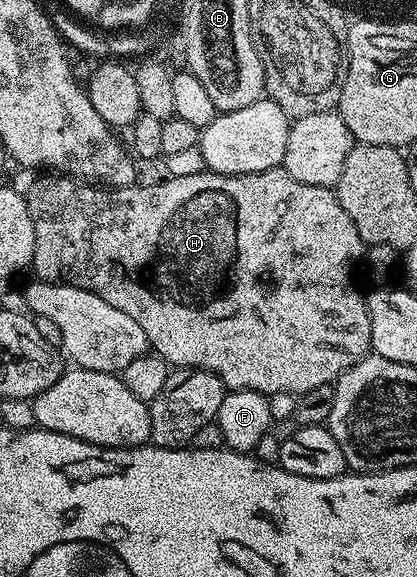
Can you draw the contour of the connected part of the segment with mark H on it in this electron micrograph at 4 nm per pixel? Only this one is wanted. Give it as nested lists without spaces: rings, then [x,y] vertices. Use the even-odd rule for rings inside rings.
[[[281,168],[256,172],[255,174],[215,174],[213,172],[203,172],[196,175],[180,176],[179,178],[170,176],[165,180],[167,182],[158,182],[155,186],[135,184],[132,186],[119,186],[117,188],[99,188],[97,185],[75,180],[69,176],[38,176],[38,179],[27,190],[24,190],[28,212],[32,216],[34,231],[36,232],[34,260],[32,263],[32,270],[38,273],[35,275],[43,282],[67,282],[69,286],[79,286],[88,292],[96,292],[96,296],[100,296],[100,300],[108,300],[108,304],[112,304],[112,308],[120,308],[120,312],[125,312],[127,316],[132,316],[132,320],[136,320],[136,324],[140,324],[140,328],[144,328],[144,336],[146,337],[149,349],[166,361],[167,364],[174,368],[189,368],[212,372],[216,376],[220,376],[220,380],[225,384],[227,391],[255,390],[267,396],[274,393],[290,393],[297,396],[304,392],[312,392],[312,388],[320,388],[321,386],[328,386],[337,382],[338,377],[345,370],[352,368],[352,364],[356,364],[359,360],[365,358],[367,354],[371,353],[370,317],[368,316],[368,308],[366,307],[366,294],[363,291],[358,291],[358,286],[354,283],[354,265],[357,262],[359,265],[363,261],[364,243],[360,232],[356,232],[356,224],[352,224],[352,216],[348,216],[348,212],[344,212],[337,193],[331,187],[300,184],[300,180],[292,180],[292,176],[288,176],[288,172]]]

